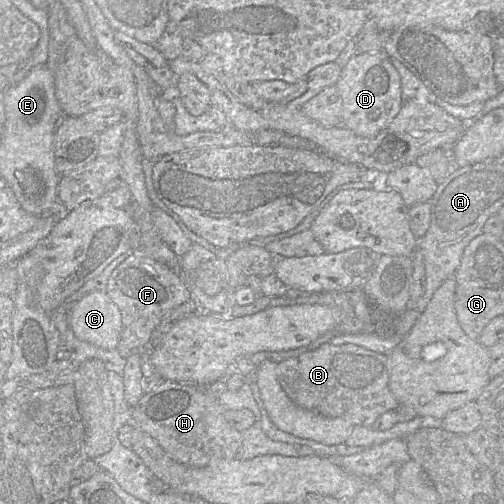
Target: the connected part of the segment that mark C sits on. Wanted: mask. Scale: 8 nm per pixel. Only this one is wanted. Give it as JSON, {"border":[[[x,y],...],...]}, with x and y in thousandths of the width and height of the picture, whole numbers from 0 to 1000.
{"border":[[[185,577],[139,603],[137,647],[151,671],[208,694],[232,692],[242,659],[234,607],[202,577]]]}

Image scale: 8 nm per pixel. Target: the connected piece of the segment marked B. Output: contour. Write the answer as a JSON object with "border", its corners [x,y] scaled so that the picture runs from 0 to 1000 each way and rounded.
{"border":[[[645,681],[621,696],[550,722],[552,754],[571,788],[591,806],[647,827],[677,827],[702,845],[736,845],[770,815],[786,815],[794,802],[774,776],[770,708],[702,683]]]}

